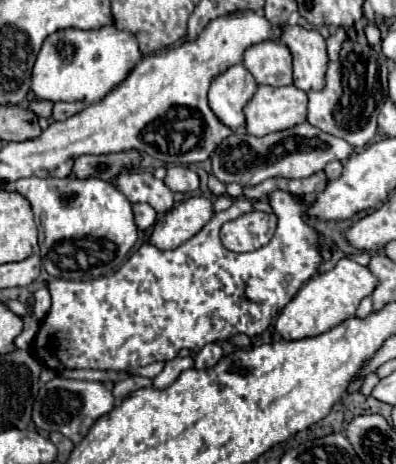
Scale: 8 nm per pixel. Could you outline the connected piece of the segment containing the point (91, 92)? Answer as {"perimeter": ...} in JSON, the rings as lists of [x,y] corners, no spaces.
{"perimeter":[[[113,25],[93,31],[61,29],[45,39],[37,55],[31,89],[39,99],[81,101],[87,105],[97,103],[97,99],[105,97],[105,91],[111,91],[125,75],[129,75],[129,67],[133,67],[137,59],[141,59],[137,39]]]}

